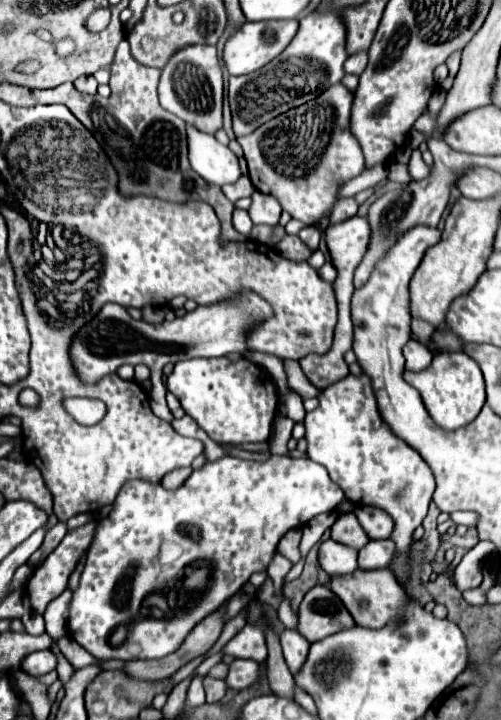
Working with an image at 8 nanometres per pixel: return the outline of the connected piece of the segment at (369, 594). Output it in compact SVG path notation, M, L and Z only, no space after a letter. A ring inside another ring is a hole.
M358 568L356 572L348 576L332 576L330 590L336 592L336 596L344 602L354 622L366 628L382 628L390 620L396 620L402 614L402 608L406 604L406 592L388 568L380 568L380 570L360 570Z

